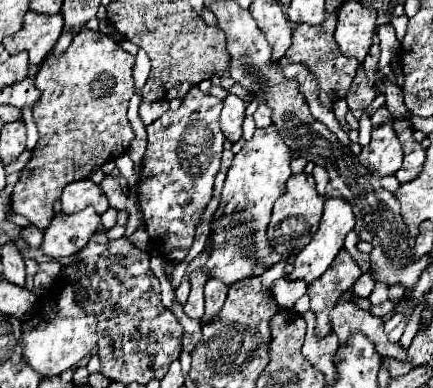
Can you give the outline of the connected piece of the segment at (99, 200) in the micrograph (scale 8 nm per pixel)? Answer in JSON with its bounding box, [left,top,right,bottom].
[61,179,109,215]

